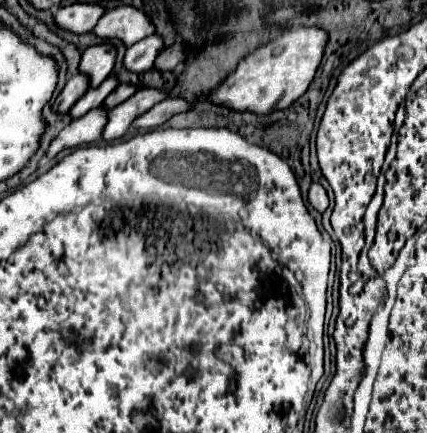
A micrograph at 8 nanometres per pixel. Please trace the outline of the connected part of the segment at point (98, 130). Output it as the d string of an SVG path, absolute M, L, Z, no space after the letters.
M103 106L93 108L91 112L73 118L67 128L59 132L59 136L53 140L53 144L47 150L47 156L57 156L65 148L77 148L81 144L91 144L101 138L103 126L107 124L107 110Z

